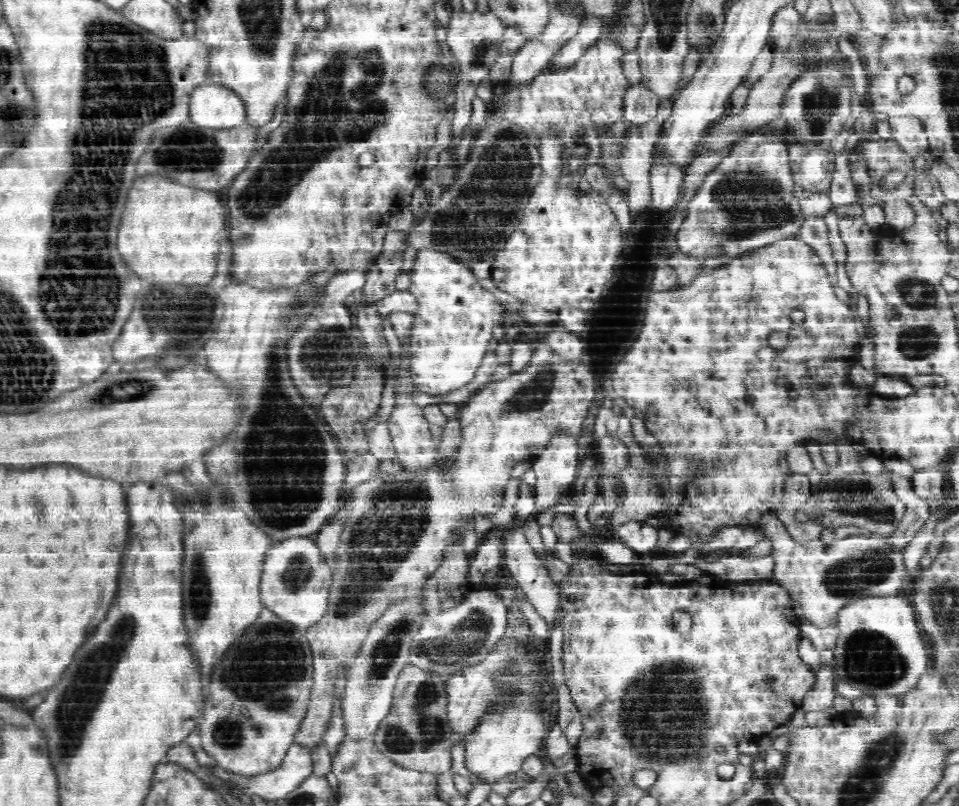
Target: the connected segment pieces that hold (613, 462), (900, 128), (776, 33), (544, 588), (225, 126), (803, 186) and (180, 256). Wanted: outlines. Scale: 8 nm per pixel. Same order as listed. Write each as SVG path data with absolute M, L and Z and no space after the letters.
M605 433L604 436L596 439L596 444L600 446L600 466L604 464L603 474L616 474L620 476L620 472L624 470L624 466L628 464L630 452L628 446L622 441L622 436L616 434Z
M890 116L888 122L892 126L892 136L910 156L928 148L928 136L916 116Z
M787 4L781 8L774 17L771 33L769 34L772 40L773 47L778 51L789 51L791 43L799 33L801 21L800 14L794 9L794 4Z
M513 522L508 525L510 530L505 534L506 542L506 564L504 566L510 573L510 576L515 579L518 583L518 587L522 588L528 598L530 598L530 603L536 609L536 612L546 621L549 630L553 631L558 628L559 623L559 607L560 607L560 594L558 594L558 584L554 582L554 578L550 576L548 568L544 566L544 562L532 552L524 532L522 532L521 526L514 526L511 528Z
M204 82L191 92L189 119L207 130L229 130L246 123L245 107L232 89L218 83Z
M804 142L804 144L792 144L787 150L792 174L792 195L800 200L814 193L828 192L834 168L834 157L830 156L833 154L830 144L822 142L818 146Z
M138 178L130 188L118 228L118 250L126 264L150 284L208 284L216 274L220 240L228 238L226 208L211 192L164 180Z

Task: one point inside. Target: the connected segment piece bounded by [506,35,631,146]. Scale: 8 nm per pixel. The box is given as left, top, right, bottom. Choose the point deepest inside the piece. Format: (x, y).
(593, 89)

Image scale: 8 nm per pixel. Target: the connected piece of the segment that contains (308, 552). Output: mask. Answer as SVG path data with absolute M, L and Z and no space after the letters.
M298 536L268 544L262 562L261 600L265 608L284 620L306 629L318 624L329 608L332 584L332 568L322 555L316 538Z

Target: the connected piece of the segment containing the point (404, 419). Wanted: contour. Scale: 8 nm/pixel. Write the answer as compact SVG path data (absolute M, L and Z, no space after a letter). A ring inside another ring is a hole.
M399 372L401 377L401 385L396 392L397 404L393 408L389 416L389 431L393 438L397 450L397 458L400 462L400 467L410 466L426 468L430 465L432 458L435 456L434 442L431 439L429 431L429 423L422 414L423 408L417 406L410 396L411 388L414 388L408 372ZM403 379L406 379L405 381Z

